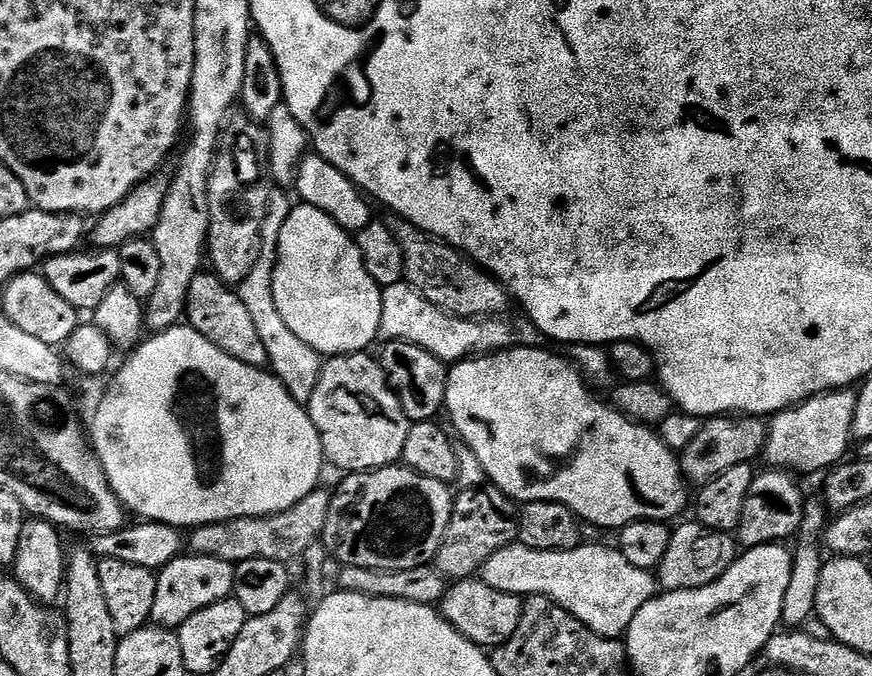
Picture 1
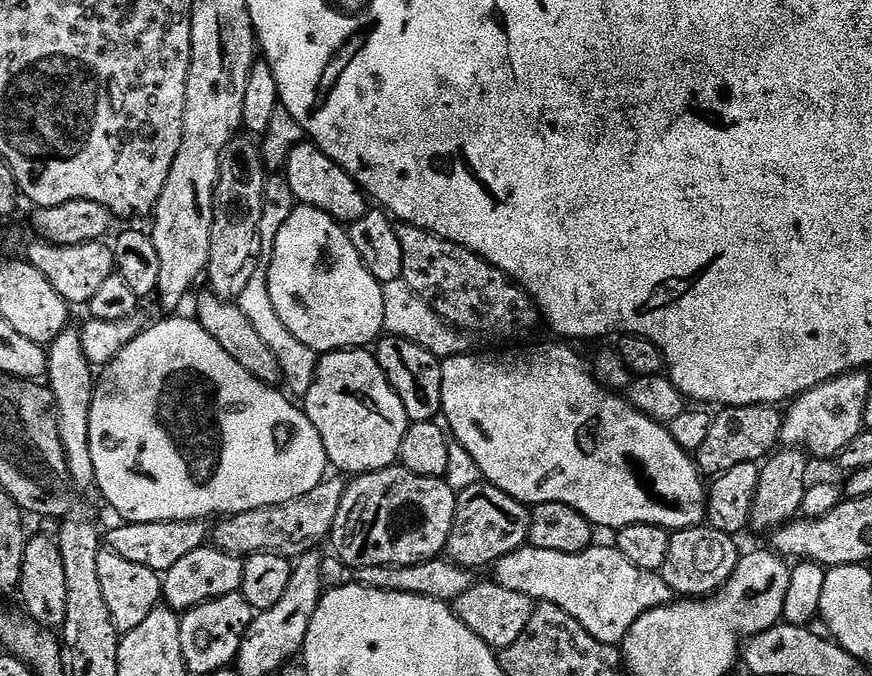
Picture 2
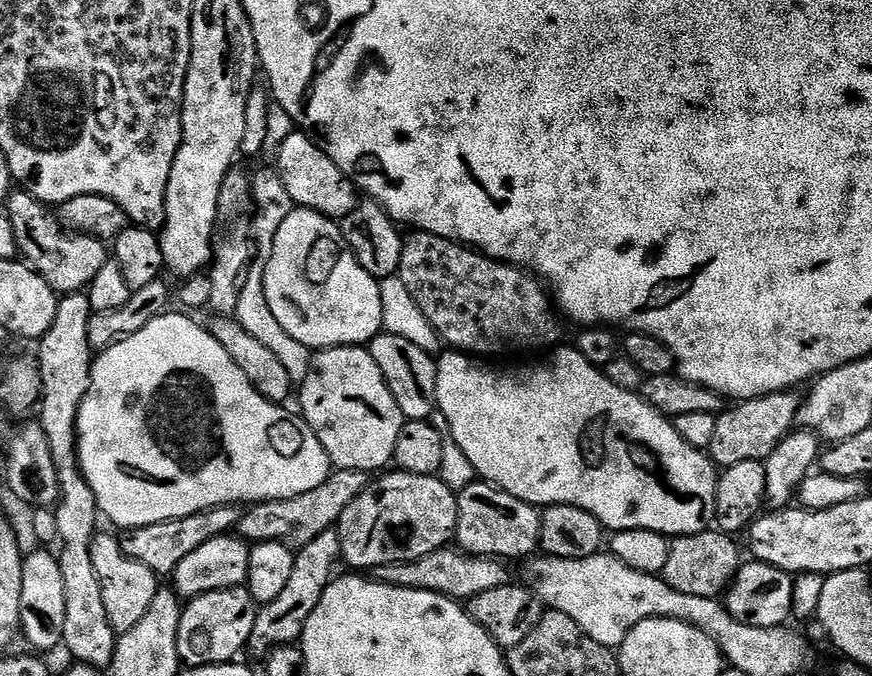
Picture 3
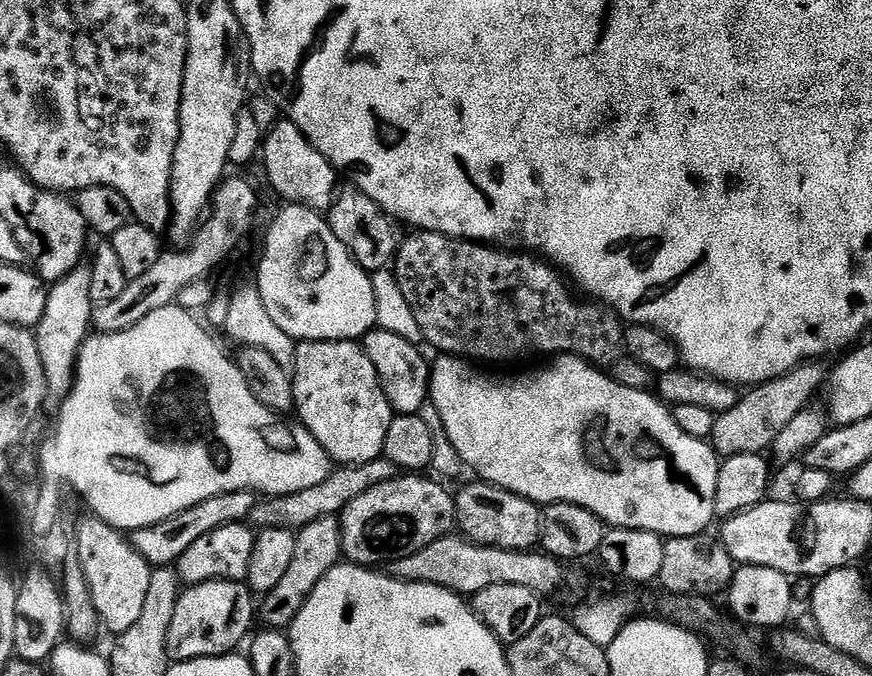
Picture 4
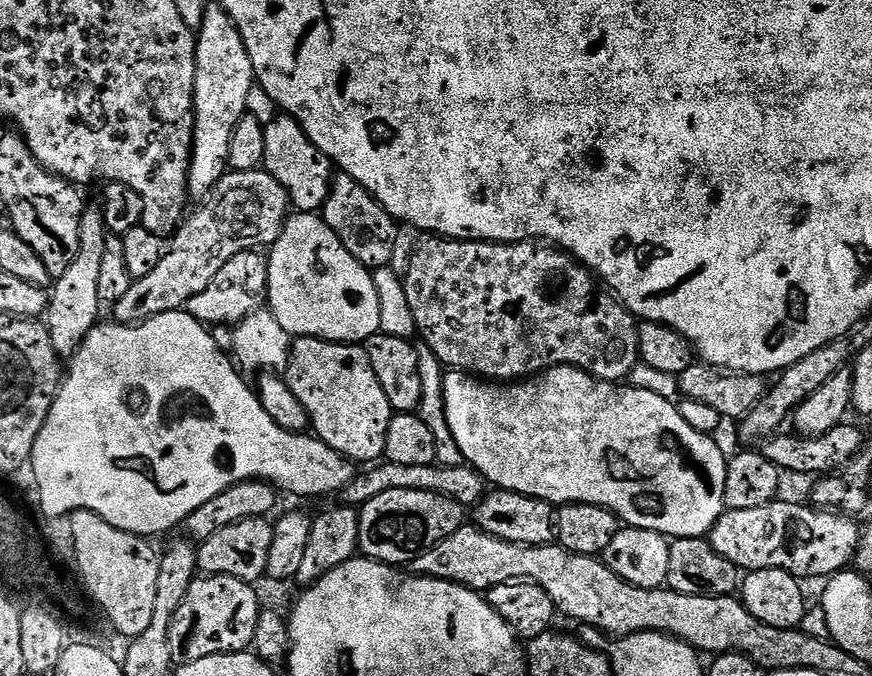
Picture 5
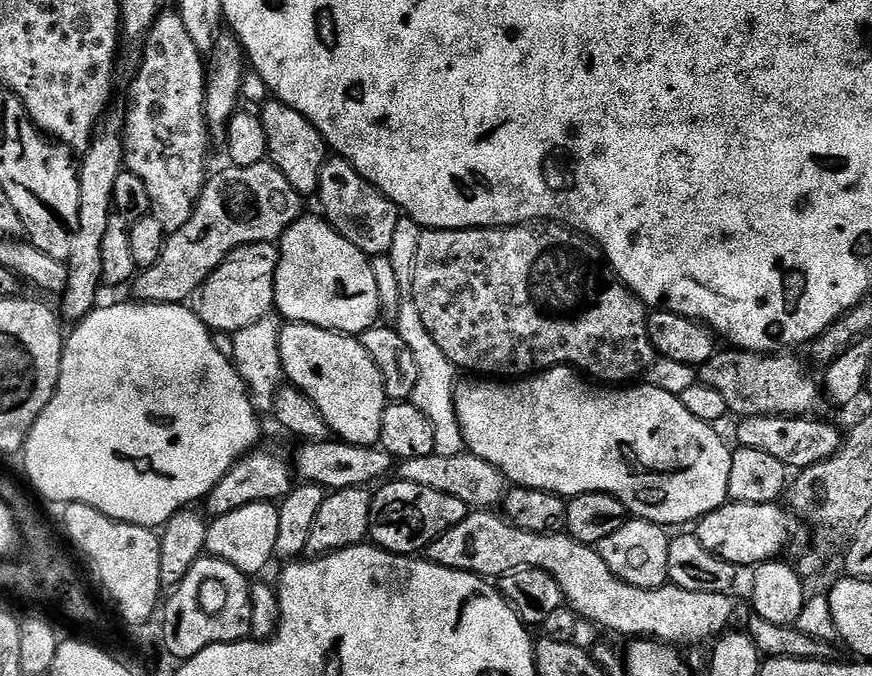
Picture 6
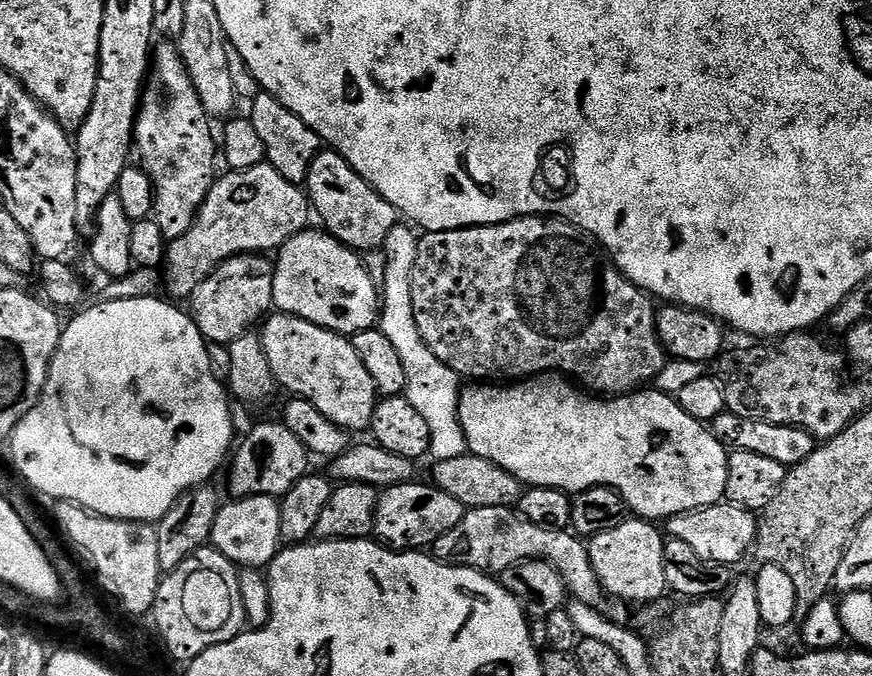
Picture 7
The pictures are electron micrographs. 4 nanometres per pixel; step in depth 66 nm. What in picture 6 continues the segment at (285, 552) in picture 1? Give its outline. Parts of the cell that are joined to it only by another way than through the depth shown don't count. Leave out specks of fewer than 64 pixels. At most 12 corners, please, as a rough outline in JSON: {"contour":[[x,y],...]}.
{"contour":[[467,450],[401,460],[398,476],[493,509],[503,474]]}

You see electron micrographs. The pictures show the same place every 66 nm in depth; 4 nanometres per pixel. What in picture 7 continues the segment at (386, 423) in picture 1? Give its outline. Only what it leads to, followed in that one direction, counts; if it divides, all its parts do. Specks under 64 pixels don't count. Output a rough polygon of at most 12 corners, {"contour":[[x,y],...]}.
{"contour":[[287,314],[263,326],[281,389],[349,434],[378,389],[349,337]]}

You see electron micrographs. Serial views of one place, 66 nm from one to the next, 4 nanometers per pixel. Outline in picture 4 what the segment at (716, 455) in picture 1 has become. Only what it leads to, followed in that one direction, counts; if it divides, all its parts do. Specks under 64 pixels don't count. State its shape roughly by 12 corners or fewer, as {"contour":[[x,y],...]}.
{"contour":[[809,362],[716,417],[721,457],[764,454],[825,387]]}

